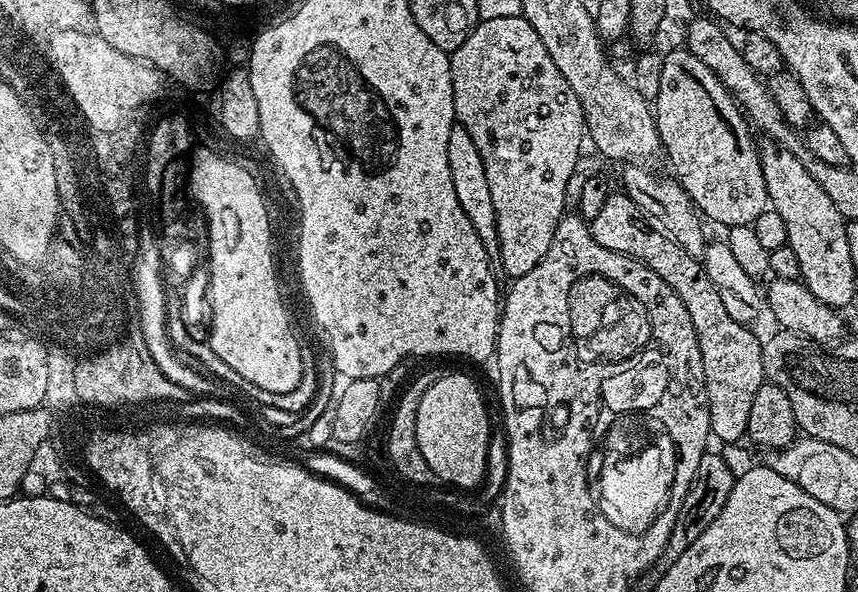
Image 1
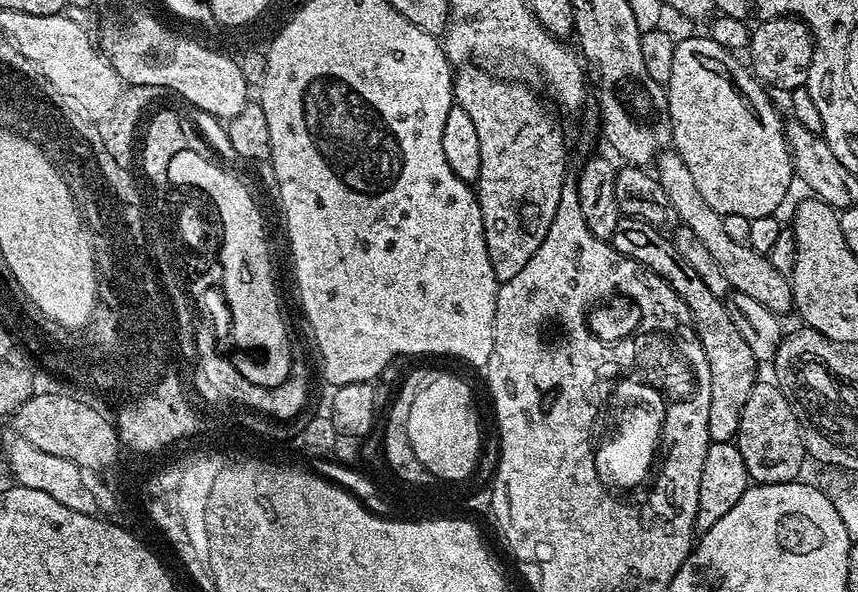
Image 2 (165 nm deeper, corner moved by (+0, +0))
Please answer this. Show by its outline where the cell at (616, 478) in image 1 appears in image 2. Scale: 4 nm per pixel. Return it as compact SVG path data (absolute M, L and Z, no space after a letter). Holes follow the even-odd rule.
M622 384L619 392L616 392L613 402L617 409L623 409L616 416L617 424L612 436L606 442L600 442L597 445L595 469L598 470L598 476L603 484L611 489L620 490L616 488L632 488L647 476L654 460L654 454L656 452L657 455L658 447L663 437L664 424L663 414L656 404L655 398L649 391L639 385Z

